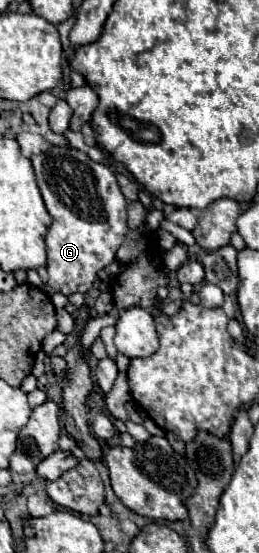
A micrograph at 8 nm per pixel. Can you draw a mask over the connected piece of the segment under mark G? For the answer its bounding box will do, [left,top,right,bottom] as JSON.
[31,147,129,297]

